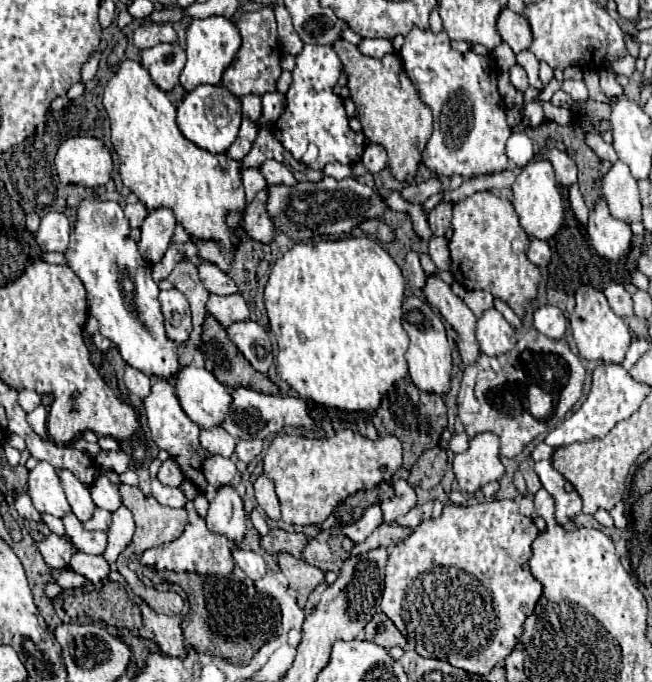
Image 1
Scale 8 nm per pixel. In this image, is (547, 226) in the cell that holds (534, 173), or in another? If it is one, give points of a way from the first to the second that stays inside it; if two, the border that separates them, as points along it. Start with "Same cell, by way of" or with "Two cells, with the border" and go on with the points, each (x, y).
Same cell, by way of (541, 200)

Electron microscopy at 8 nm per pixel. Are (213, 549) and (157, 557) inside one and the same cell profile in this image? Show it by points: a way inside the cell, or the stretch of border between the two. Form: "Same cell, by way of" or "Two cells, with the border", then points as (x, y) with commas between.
Same cell, by way of (186, 549)

